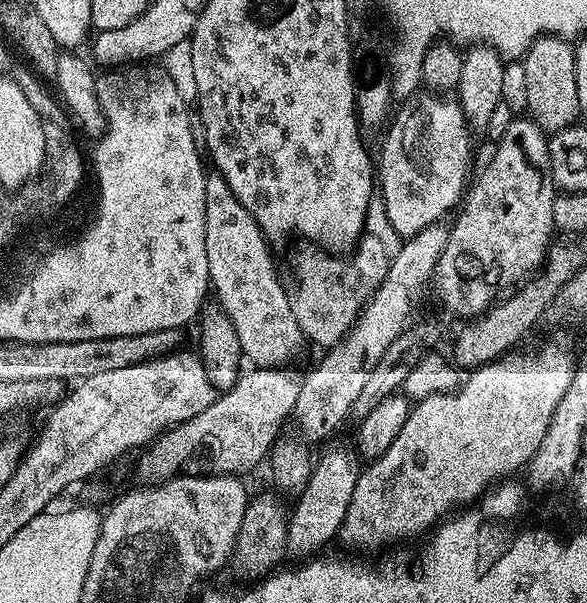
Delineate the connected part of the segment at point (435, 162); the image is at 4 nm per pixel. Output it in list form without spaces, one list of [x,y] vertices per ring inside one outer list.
[[[420,91],[407,98],[400,110],[395,110],[384,146],[378,153],[378,193],[384,196],[382,211],[402,239],[418,235],[423,228],[443,222],[452,208],[461,204],[470,185],[468,168],[472,165],[472,137],[466,115],[455,96]]]

